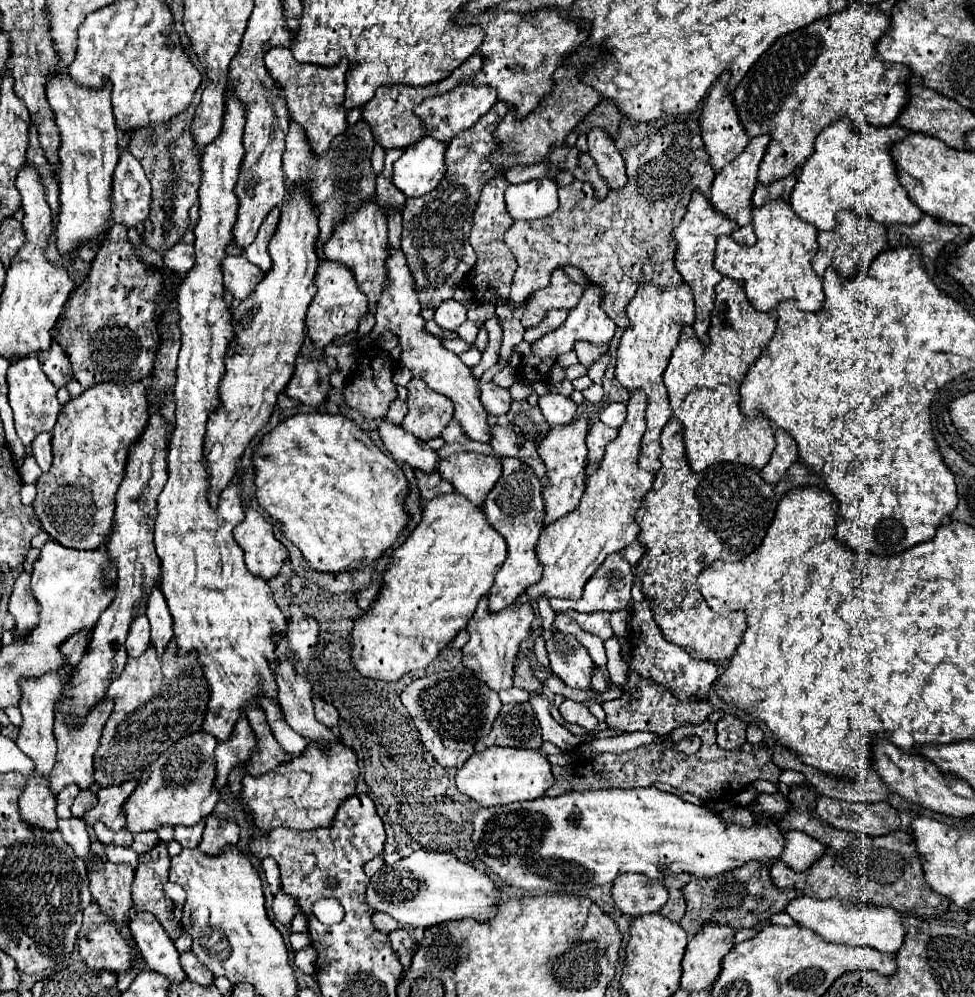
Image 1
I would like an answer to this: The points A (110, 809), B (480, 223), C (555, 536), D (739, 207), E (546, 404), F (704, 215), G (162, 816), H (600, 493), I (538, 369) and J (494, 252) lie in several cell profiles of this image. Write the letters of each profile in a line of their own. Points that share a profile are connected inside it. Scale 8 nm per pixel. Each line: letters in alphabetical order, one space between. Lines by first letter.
A
B J
C H
D
E
F
G
I

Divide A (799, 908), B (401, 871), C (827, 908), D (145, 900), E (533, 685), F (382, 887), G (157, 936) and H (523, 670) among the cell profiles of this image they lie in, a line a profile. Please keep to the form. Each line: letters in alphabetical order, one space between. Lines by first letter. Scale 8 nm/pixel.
A C
B F
D
E H
G

